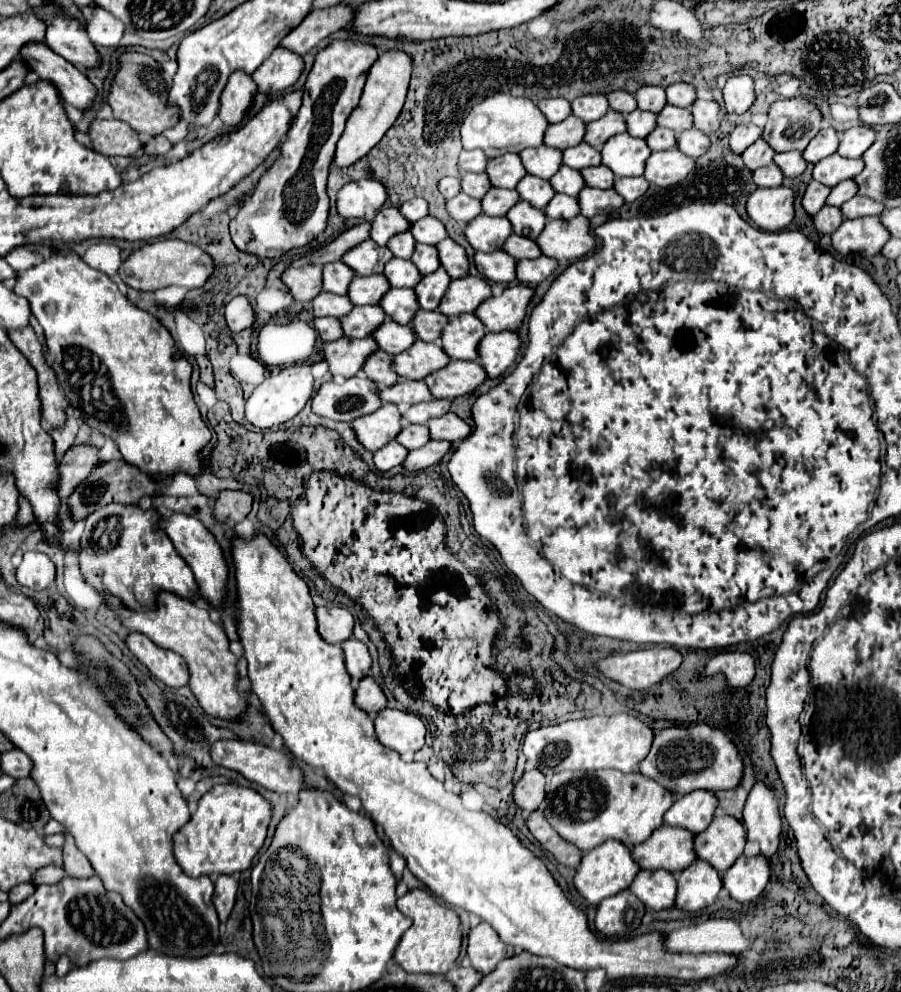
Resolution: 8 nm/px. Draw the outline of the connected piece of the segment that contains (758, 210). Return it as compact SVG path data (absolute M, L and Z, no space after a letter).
M786 186L758 188L746 202L748 216L762 230L782 230L794 218L794 192Z

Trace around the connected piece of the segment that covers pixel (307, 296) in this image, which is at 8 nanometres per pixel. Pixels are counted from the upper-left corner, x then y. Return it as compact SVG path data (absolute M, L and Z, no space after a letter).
M302 266L302 268L288 268L282 274L284 284L290 288L294 298L298 302L310 302L316 298L316 294L322 292L322 280L320 280L320 266Z

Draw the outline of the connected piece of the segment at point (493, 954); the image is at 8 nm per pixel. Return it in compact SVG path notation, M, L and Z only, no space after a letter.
M482 922L468 936L468 956L480 974L488 974L492 968L496 968L496 964L500 964L500 960L506 960L510 954L506 944L500 942L496 930Z

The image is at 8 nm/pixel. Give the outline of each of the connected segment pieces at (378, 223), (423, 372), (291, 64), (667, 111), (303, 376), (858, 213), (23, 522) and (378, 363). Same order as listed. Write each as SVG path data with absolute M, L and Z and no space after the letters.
M382 208L378 210L374 222L372 222L372 232L370 238L380 244L386 246L388 240L404 230L410 230L408 220L404 220L404 216L400 216L398 208Z
M416 340L412 348L394 356L396 372L408 380L424 380L428 374L444 368L450 362L450 356L440 348L440 344Z
M278 46L272 56L268 56L260 68L256 68L252 78L256 80L260 92L276 94L278 90L292 86L300 78L302 70L304 58L296 56L296 52L284 52L284 48Z
M668 104L658 112L658 126L670 128L676 134L680 134L684 130L690 130L694 126L692 124L692 112L688 108L678 108L678 106Z
M308 364L302 366L288 366L282 370L274 370L270 378L266 378L248 398L246 402L246 420L252 422L256 428L272 428L288 422L306 406L306 402L314 394L314 376Z
M854 196L844 206L840 206L844 218L862 218L862 216L880 216L884 212L884 206L878 204L878 200L872 200L868 196Z
M20 498L20 512L18 512L18 524L20 526L28 526L34 522L34 514L32 514L32 508L28 504L26 498Z
M380 350L374 352L374 354L366 360L366 364L364 364L362 370L364 370L366 376L368 376L370 380L374 380L380 388L388 388L388 386L400 382L400 376L396 376L396 372L392 372L392 356L386 354L386 352L380 352Z

